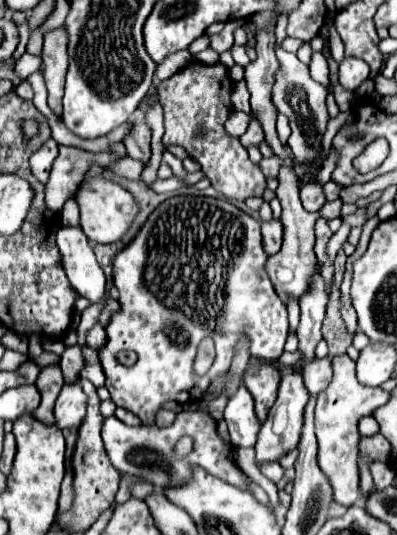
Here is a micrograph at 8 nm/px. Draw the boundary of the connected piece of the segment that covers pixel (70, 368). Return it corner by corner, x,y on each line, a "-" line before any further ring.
78,344
66,346
66,350
60,356
60,368
64,372
64,380
66,382
76,382
82,364
84,364
84,358
82,358
80,346

